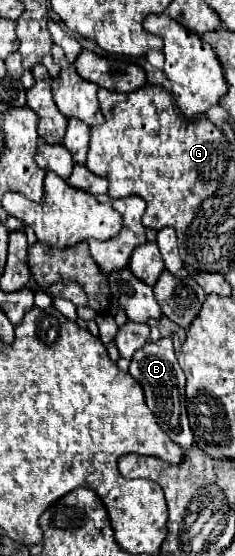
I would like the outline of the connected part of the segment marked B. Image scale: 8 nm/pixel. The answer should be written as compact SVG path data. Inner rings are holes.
M159 338L157 342L147 342L141 350L137 350L131 358L129 374L141 384L145 392L145 400L149 410L155 414L159 426L167 432L167 436L177 442L183 450L193 444L193 430L187 420L185 406L185 374L175 358L171 338Z

